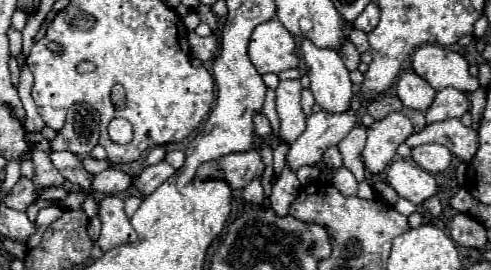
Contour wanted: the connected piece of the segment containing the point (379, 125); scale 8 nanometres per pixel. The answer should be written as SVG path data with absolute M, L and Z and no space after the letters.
M390 113L382 121L374 121L374 125L368 127L368 141L362 151L366 171L384 171L396 155L398 145L404 143L404 139L412 135L412 131L414 127L410 119L402 113Z

